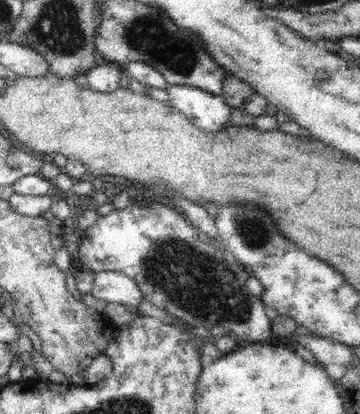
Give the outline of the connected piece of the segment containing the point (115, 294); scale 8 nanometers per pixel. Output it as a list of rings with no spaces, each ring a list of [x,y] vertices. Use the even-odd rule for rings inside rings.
[[[116,272],[94,273],[92,294],[99,300],[122,304],[131,310],[137,309],[144,300],[136,282]]]

